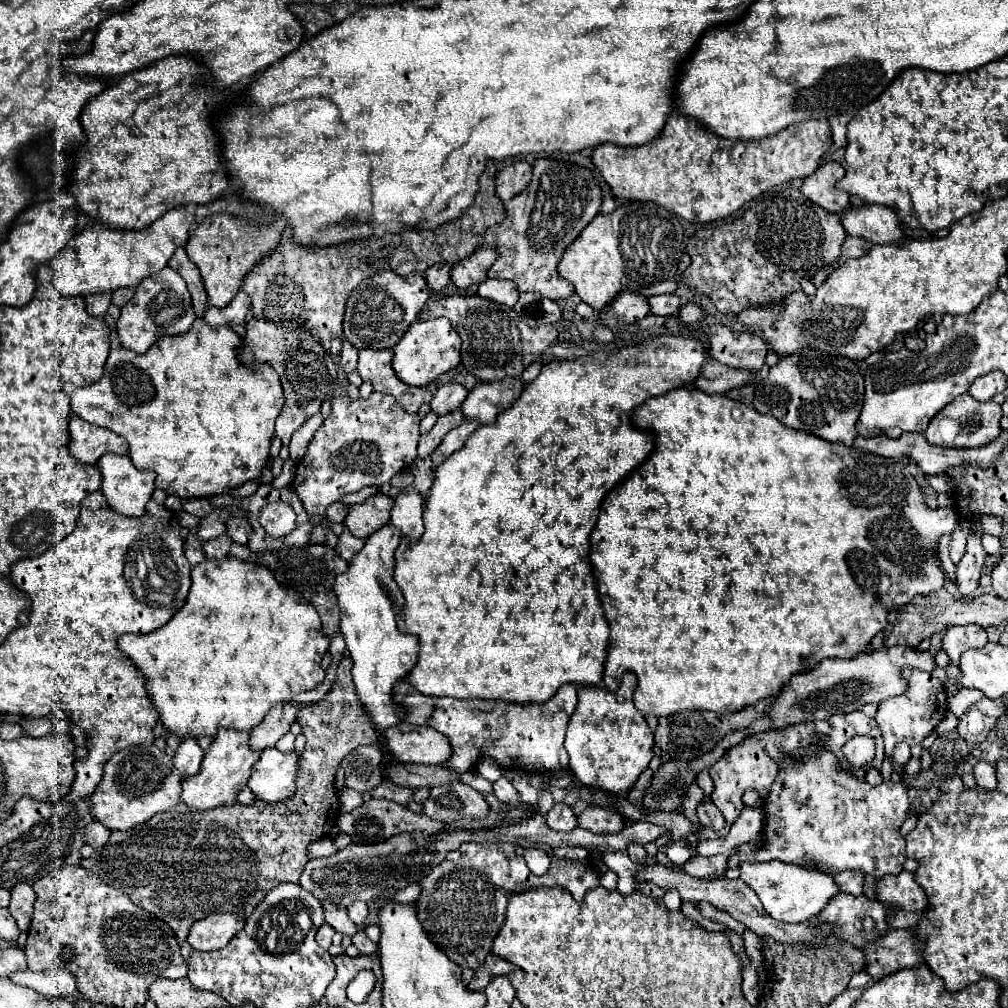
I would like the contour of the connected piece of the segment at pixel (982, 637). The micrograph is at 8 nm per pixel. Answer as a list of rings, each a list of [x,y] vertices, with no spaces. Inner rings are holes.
[[[979,625],[949,627],[943,637],[943,651],[949,655],[951,663],[959,665],[961,653],[967,649],[983,649],[987,645],[987,631]]]

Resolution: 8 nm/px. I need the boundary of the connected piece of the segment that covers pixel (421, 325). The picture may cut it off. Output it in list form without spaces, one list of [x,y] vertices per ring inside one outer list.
[[[429,319],[429,321],[415,321],[407,335],[393,347],[393,369],[395,375],[407,385],[427,385],[435,381],[441,373],[455,369],[461,363],[461,337],[455,327],[445,319]]]

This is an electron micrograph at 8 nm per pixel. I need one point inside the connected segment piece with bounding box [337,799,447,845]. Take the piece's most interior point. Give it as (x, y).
(377, 819)

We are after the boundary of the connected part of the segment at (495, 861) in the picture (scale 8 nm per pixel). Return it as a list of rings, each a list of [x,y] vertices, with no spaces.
[[[463,843],[459,847],[459,863],[443,861],[433,867],[431,873],[421,881],[423,891],[417,899],[419,921],[427,927],[427,933],[447,957],[461,967],[479,967],[491,951],[491,941],[503,925],[505,909],[515,893],[535,887],[565,887],[573,893],[575,901],[583,901],[589,889],[599,887],[599,873],[589,867],[589,861],[551,861],[551,871],[543,877],[533,877],[527,869],[525,859],[517,853],[499,851],[499,843]]]

